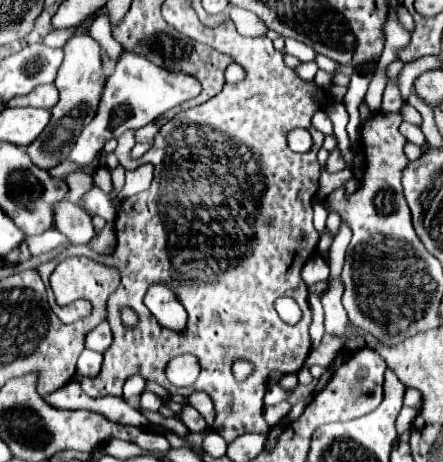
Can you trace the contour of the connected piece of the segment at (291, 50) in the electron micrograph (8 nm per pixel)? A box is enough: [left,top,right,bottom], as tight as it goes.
[285,38,317,62]

